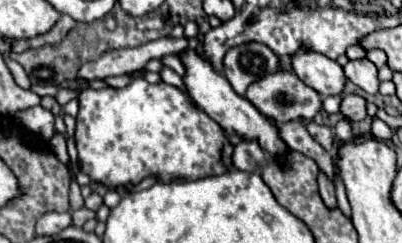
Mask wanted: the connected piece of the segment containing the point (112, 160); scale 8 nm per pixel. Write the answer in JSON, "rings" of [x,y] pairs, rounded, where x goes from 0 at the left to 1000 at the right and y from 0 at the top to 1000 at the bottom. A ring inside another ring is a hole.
{"rings":[[[341,321],[311,362],[251,362],[206,370],[197,395],[192,469],[192,626],[201,667],[201,708],[211,708],[226,749],[261,765],[311,765],[341,757],[361,724],[396,724],[420,749],[425,724],[460,724],[470,741],[515,733],[580,700],[575,626],[580,601],[565,584],[555,527],[530,502],[510,461],[500,461],[465,387],[410,337],[371,346],[361,321]]]}

